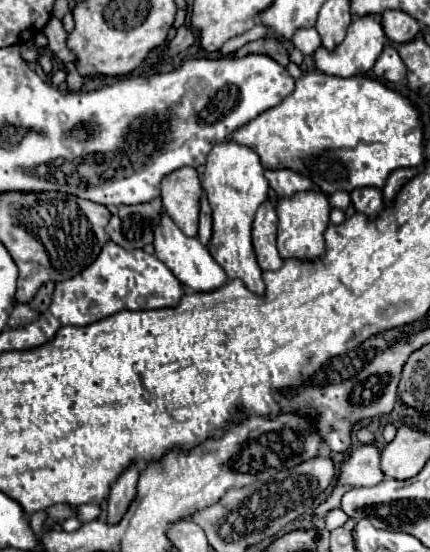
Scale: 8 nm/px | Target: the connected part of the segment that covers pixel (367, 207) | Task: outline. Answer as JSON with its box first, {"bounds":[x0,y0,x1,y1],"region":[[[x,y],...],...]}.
{"bounds":[350,188,384,218],"region":[[[358,188],[350,192],[352,204],[356,208],[356,212],[360,214],[370,214],[370,218],[374,218],[374,214],[378,214],[378,210],[382,210],[384,202],[382,202],[382,194],[378,188]]]}

